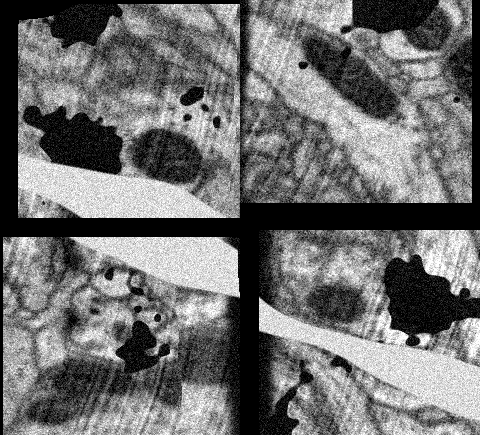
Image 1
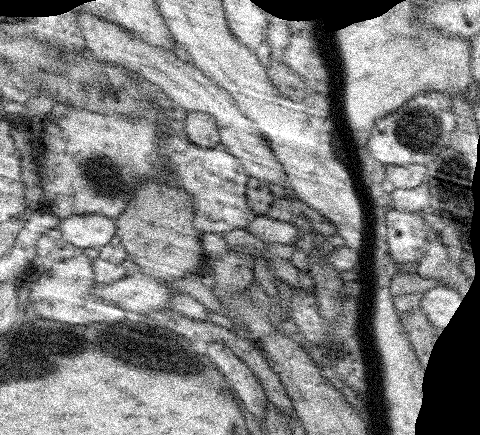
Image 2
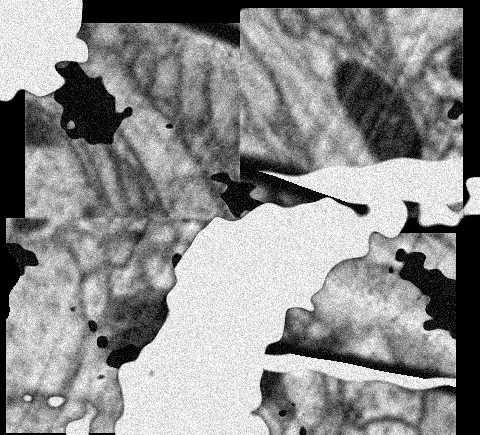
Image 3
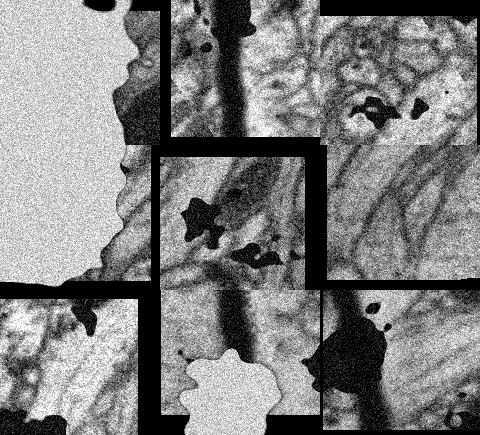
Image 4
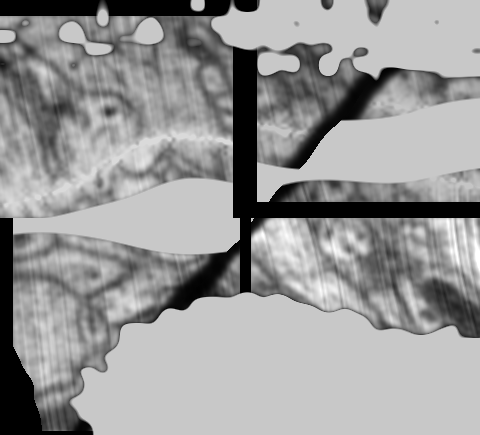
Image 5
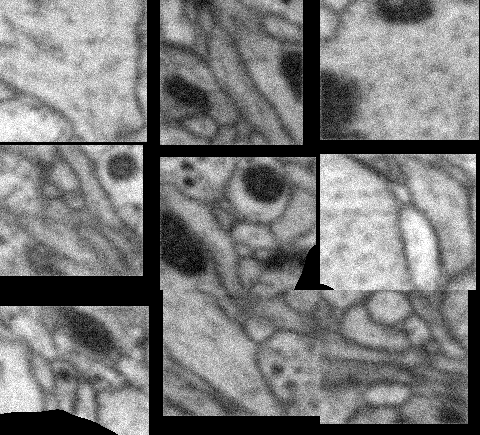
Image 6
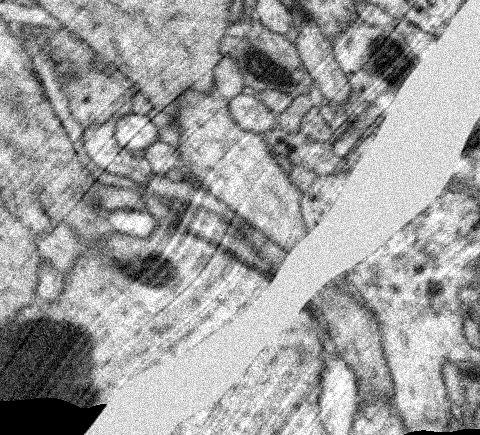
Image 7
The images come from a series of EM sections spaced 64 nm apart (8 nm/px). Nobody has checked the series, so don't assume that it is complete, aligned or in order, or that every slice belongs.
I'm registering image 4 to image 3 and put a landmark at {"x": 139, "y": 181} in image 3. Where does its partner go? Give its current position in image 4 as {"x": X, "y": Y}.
{"x": 400, "y": 187}

